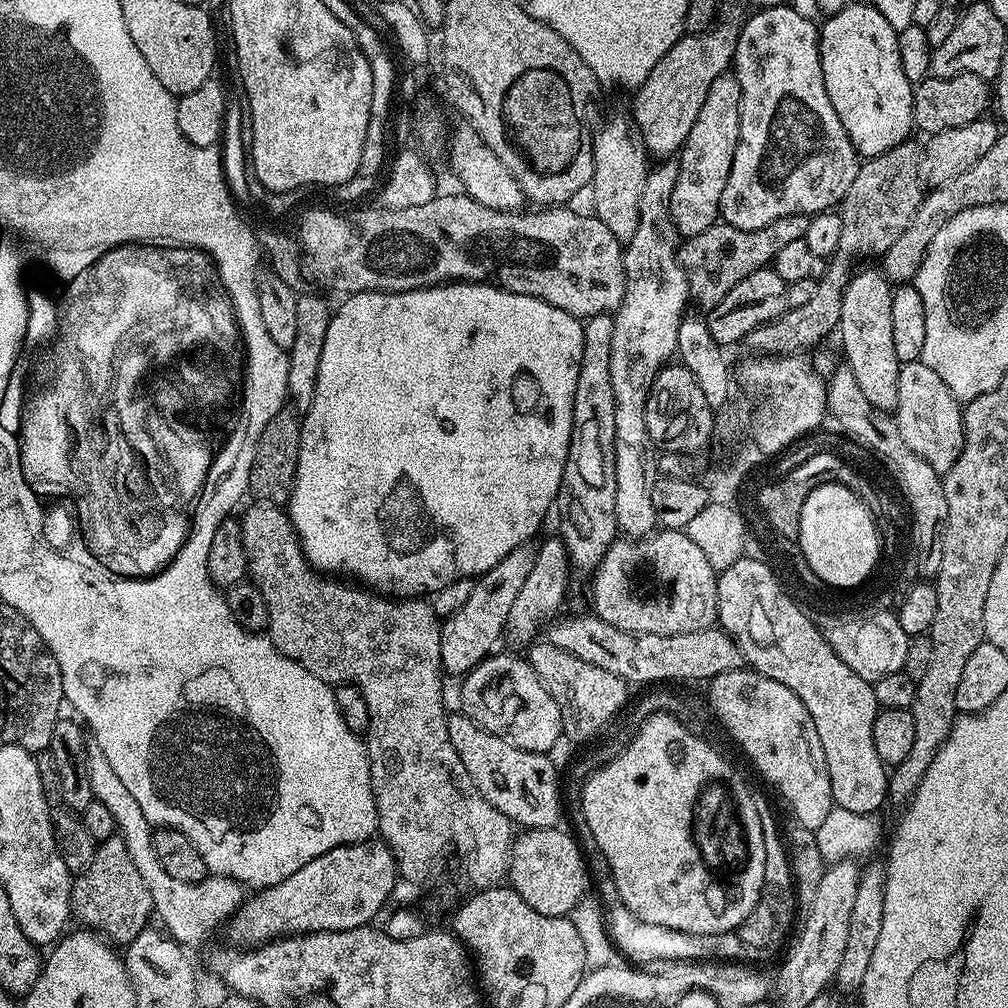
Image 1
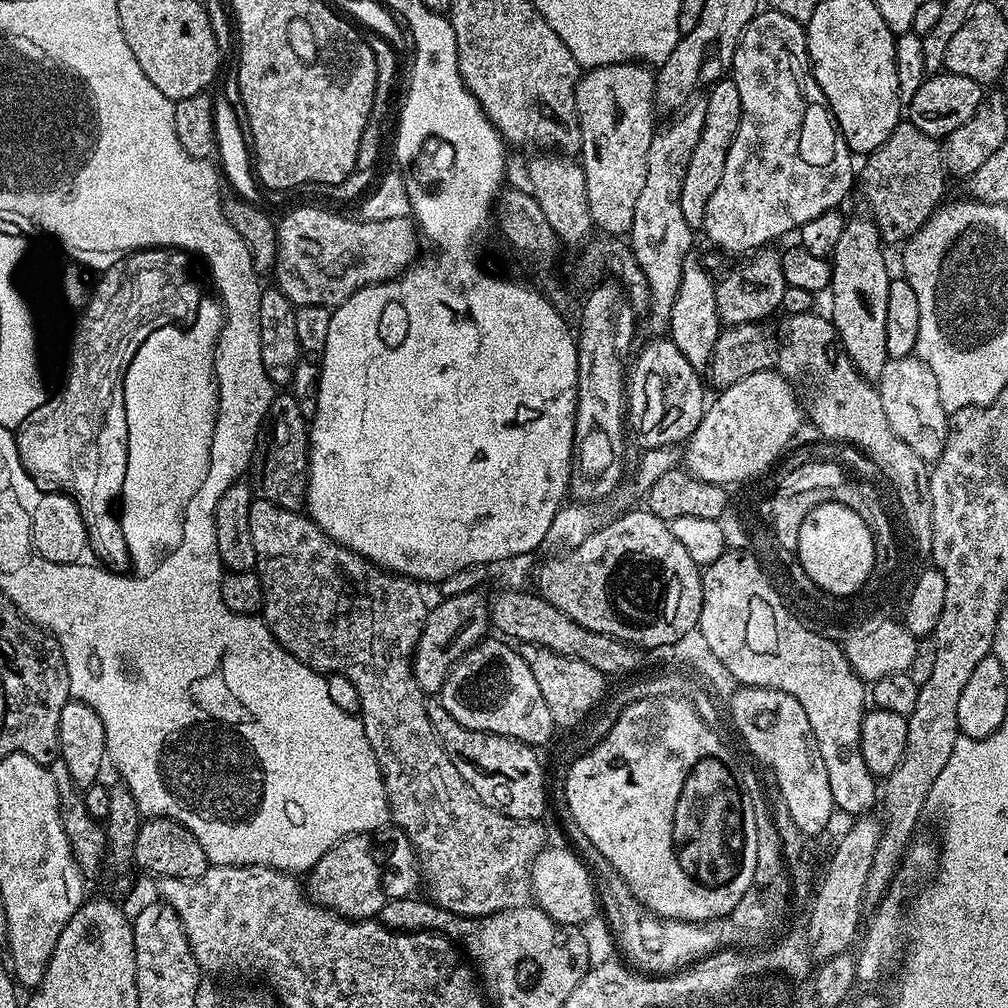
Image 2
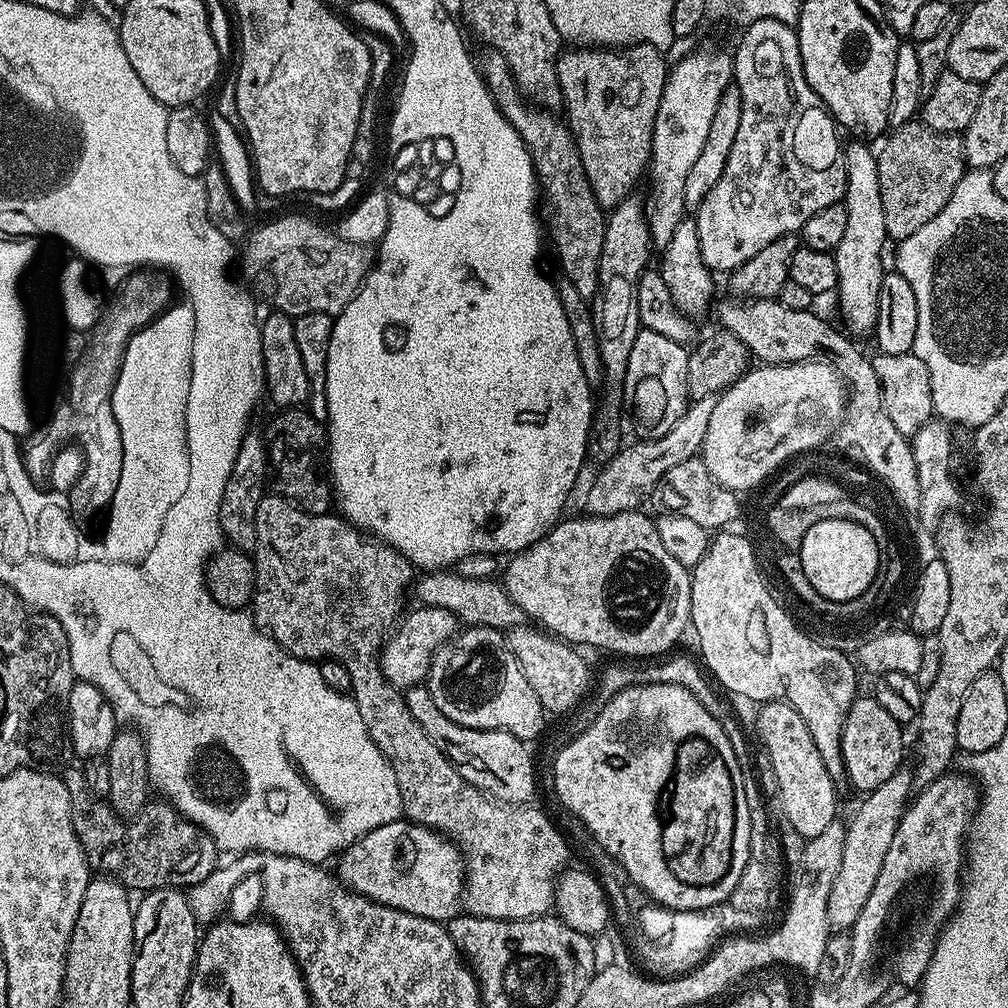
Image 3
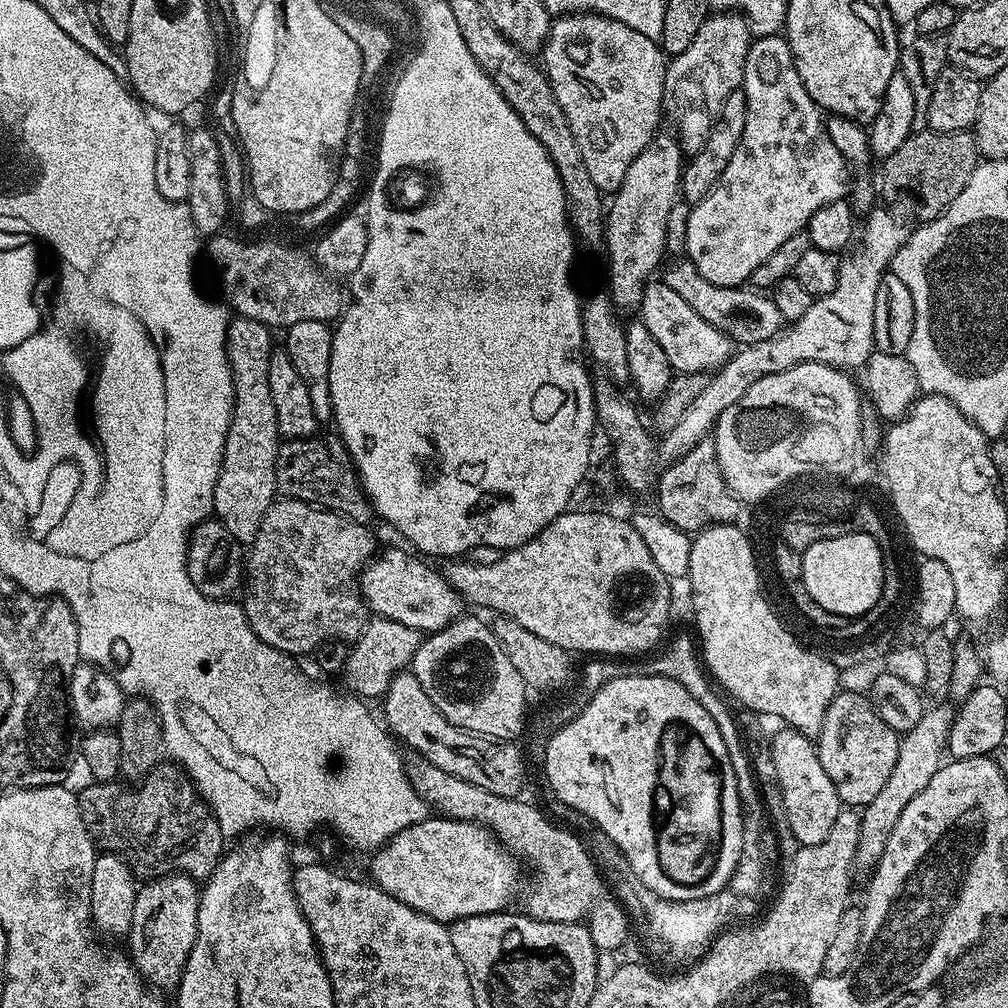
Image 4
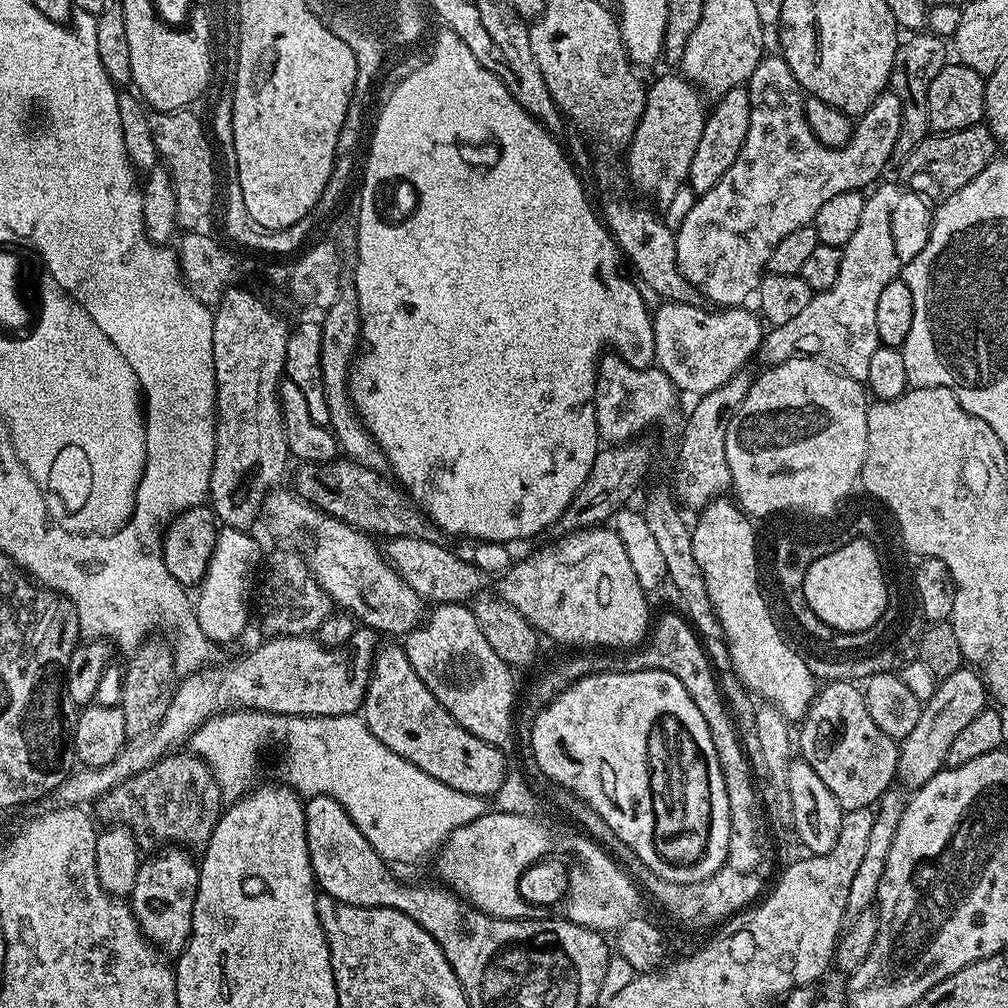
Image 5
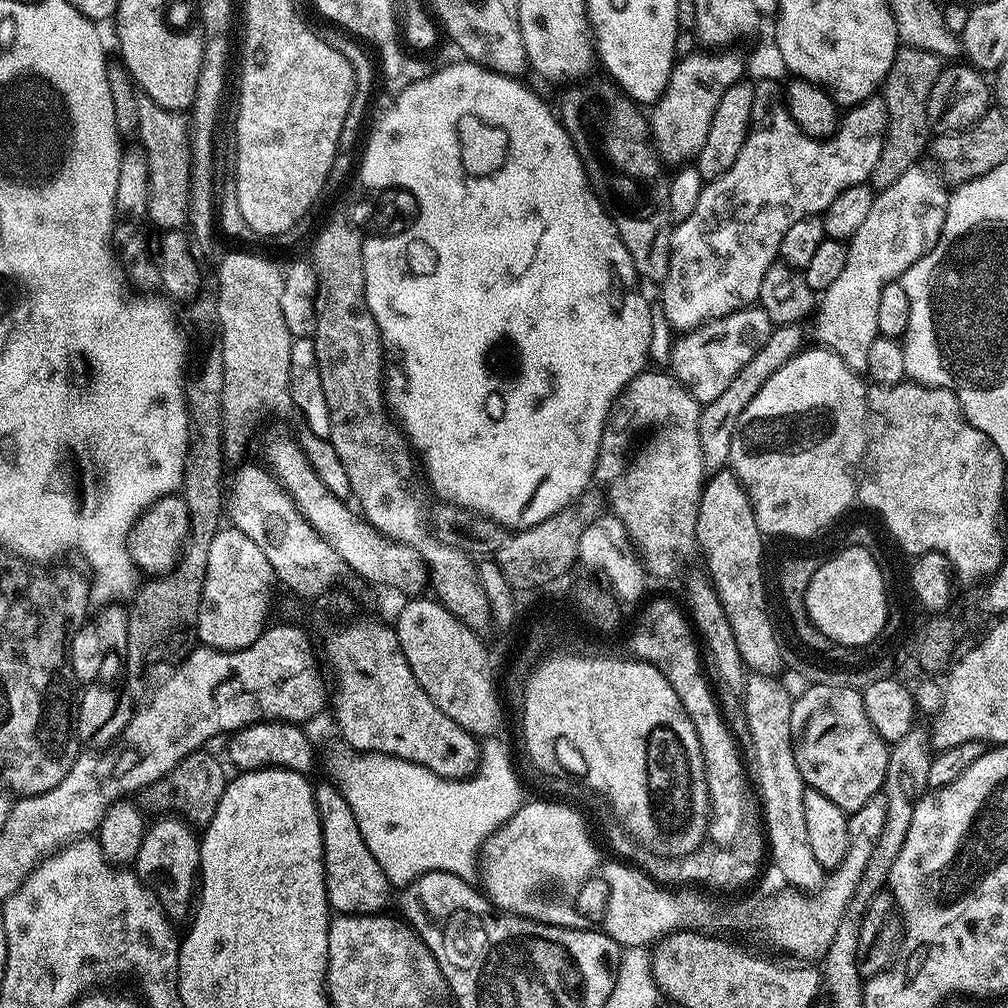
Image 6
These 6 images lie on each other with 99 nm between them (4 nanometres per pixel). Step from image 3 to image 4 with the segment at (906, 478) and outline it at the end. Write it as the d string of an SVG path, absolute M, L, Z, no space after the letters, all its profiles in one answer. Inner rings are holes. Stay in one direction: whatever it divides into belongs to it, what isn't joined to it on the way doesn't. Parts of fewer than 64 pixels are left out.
M687 258L673 260L676 261L663 269L663 272L665 271L662 272L664 284L677 291L706 322L731 337L733 343L743 346L762 342L763 338L770 338L783 328L784 321L778 311L778 306L774 305L769 295L754 290L750 292L744 286L738 288L715 286L714 283L698 274L691 260Z

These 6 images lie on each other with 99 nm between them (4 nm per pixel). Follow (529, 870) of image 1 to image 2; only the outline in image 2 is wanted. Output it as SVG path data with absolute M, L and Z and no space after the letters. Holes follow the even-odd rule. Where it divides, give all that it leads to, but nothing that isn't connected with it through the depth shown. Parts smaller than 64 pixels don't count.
M546 846L532 863L531 899L535 907L543 910L557 924L582 926L591 916L597 915L598 899L593 876L583 860L571 847Z

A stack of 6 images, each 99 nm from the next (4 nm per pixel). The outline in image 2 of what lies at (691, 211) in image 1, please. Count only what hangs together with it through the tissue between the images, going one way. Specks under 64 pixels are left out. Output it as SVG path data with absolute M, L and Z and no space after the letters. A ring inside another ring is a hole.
M730 78L716 81L706 92L706 124L702 126L702 136L698 138L698 146L690 154L690 166L686 166L686 178L682 178L682 218L686 218L693 230L699 229L706 218L706 202L710 202L710 194L718 190L718 182L722 182L722 170L726 170L726 154L732 145L732 139L742 118L742 98L738 98L738 86Z

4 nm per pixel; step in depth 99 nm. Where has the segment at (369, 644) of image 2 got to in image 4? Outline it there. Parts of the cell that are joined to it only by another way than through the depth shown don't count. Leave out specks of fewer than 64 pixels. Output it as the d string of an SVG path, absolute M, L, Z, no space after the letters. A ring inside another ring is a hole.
M273 500L246 552L242 607L254 634L262 642L289 654L315 653L317 646L327 640L354 642L359 638L366 623L366 605L358 581L365 564L378 552L372 530L369 525L359 524L339 512L326 512L301 500ZM413 755L411 759L412 761L409 759L406 764L410 782L414 786L416 793L420 795L420 797L423 798L429 806L434 806L435 811L439 813L439 815L446 816L450 820L470 820L474 824L481 824L481 826L483 828L487 828L488 831L491 832L492 835L495 836L496 839L499 840L500 843L503 844L513 856L519 858L521 861L523 861L523 863L524 860L526 863L528 863L528 868L530 871L532 871L533 884L532 889L530 889L528 892L528 897L526 897L524 900L523 911L527 913L527 915L533 916L535 920L541 920L542 922L562 922L563 924L579 924L585 919L585 917L587 917L588 913L591 912L592 907L595 906L596 901L601 899L602 892L600 892L600 884L602 888L602 877L600 875L599 868L597 868L596 863L590 858L590 854L584 849L579 836L577 836L575 832L564 826L557 826L558 828L555 828L554 825L556 824L553 823L553 821L549 819L549 817L545 815L545 813L541 811L539 807L536 809L534 805L527 804L527 802L524 800L516 800L517 797L515 795L499 796L490 790L482 790L482 786L474 786L462 778L451 776L442 770L438 770L438 766L434 766L429 760L425 760L422 756Z

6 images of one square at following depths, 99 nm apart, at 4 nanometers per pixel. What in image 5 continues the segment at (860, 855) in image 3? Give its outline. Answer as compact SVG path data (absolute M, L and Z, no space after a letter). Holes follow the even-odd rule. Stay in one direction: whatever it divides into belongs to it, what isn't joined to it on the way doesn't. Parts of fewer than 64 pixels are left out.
M961 666L954 674L939 681L933 697L923 701L914 730L910 730L910 734L906 734L906 738L899 741L900 761L896 767L899 783L905 789L915 790L930 782L930 778L934 778L934 774L938 774L945 767L954 738L958 738L967 723L978 718L978 714L985 707L986 689L979 671Z

